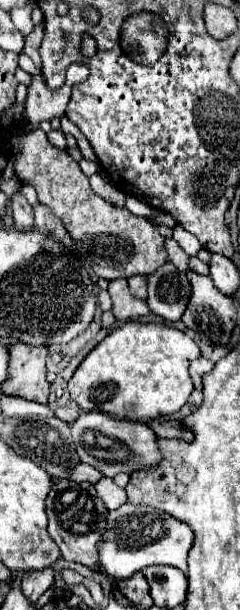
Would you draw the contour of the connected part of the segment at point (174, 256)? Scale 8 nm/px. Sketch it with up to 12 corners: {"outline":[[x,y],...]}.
{"outline":[[166,239],[168,261],[188,271],[188,255],[174,239]]}

